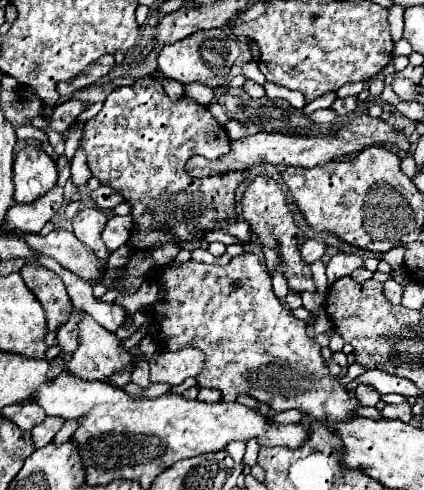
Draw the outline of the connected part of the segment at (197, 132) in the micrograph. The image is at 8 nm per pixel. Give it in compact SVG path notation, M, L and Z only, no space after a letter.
M145 75L135 81L135 85L119 87L107 95L103 109L85 123L81 147L87 155L87 167L93 177L119 193L131 205L131 243L135 249L157 249L165 243L197 243L205 233L221 229L221 223L235 221L235 191L247 179L249 171L229 171L225 175L214 175L204 178L189 177L185 173L185 161L193 155L203 155L209 159L217 159L229 153L229 135L223 125L215 121L207 107L197 101L183 97L181 101L171 101L163 91L161 81L153 75Z

